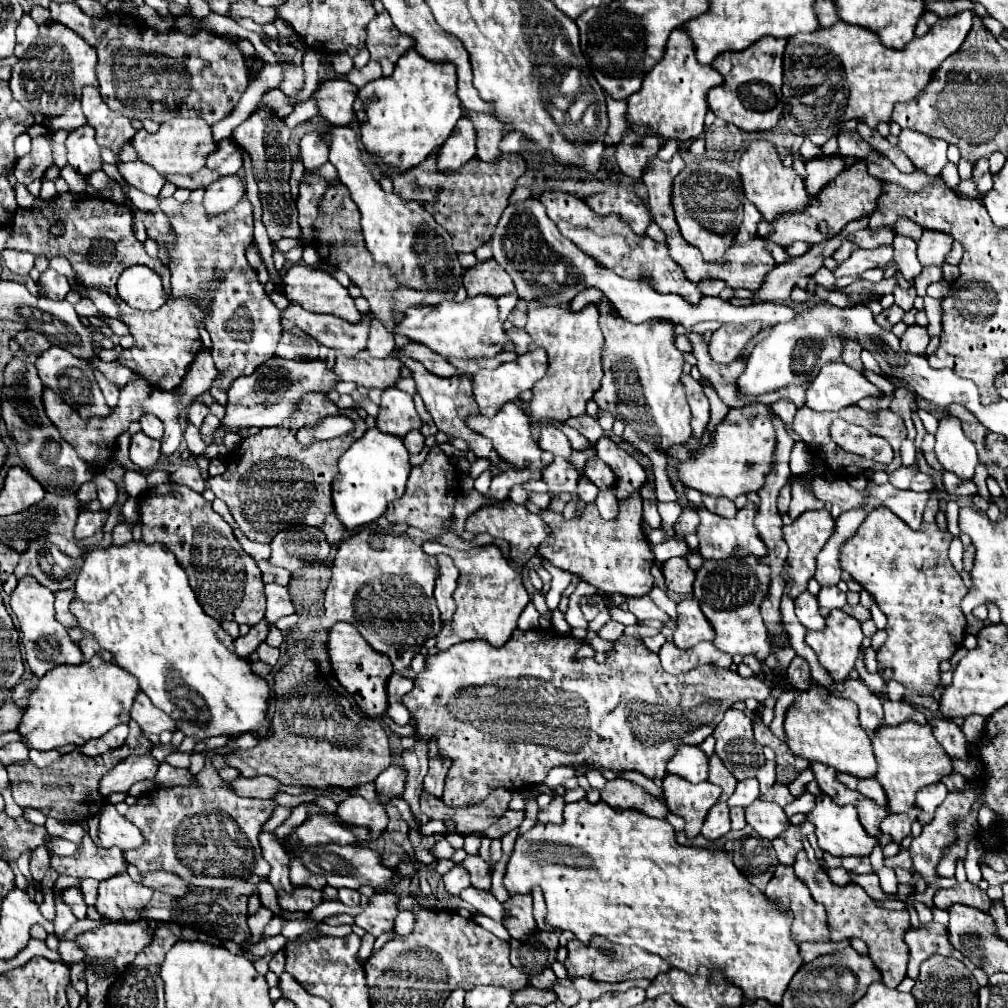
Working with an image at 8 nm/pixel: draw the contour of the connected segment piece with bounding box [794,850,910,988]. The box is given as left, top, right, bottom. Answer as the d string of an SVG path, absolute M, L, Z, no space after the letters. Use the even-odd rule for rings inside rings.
M798 852L796 862L794 862L794 872L798 878L808 886L812 898L820 904L824 904L826 914L828 914L828 926L832 932L832 940L852 940L860 938L866 942L868 952L876 968L882 972L882 982L890 988L896 988L904 976L906 976L906 966L908 966L908 946L904 942L904 934L910 928L910 916L908 910L884 910L878 908L872 898L858 886L858 884L846 884L846 886L836 886L830 882L826 870L822 866L816 866L806 858L806 852Z

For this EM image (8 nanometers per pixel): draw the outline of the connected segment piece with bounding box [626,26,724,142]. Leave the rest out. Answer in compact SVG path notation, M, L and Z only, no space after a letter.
M680 26L670 34L664 58L650 70L650 74L646 74L642 88L628 98L626 120L640 136L644 136L642 130L650 126L668 140L676 138L682 142L698 138L704 130L704 116L708 112L706 94L710 92L710 88L716 88L722 82L722 74L718 74L712 66L704 66L698 62L694 42L688 30Z

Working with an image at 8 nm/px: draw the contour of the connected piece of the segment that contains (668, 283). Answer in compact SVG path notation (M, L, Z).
M544 192L540 200L546 206L546 212L552 218L552 222L558 226L558 230L568 240L572 240L582 252L606 264L612 272L618 272L620 276L634 278L634 280L638 280L642 274L648 274L654 280L654 290L664 292L664 294L666 292L682 294L690 302L696 302L698 296L702 296L696 284L686 280L686 276L682 274L682 268L670 258L666 244L656 242L650 236L638 236L636 232L630 230L630 224L624 218L616 214L598 216L582 198L566 194L566 192Z

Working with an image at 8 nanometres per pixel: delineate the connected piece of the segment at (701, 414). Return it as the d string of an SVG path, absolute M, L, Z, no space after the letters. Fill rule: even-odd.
M690 374L682 376L682 384L686 386L686 396L688 396L688 402L690 402L690 410L692 410L692 436L696 440L702 438L704 430L706 430L706 424L710 422L710 404L708 404L708 398L700 386L698 380L694 380Z

